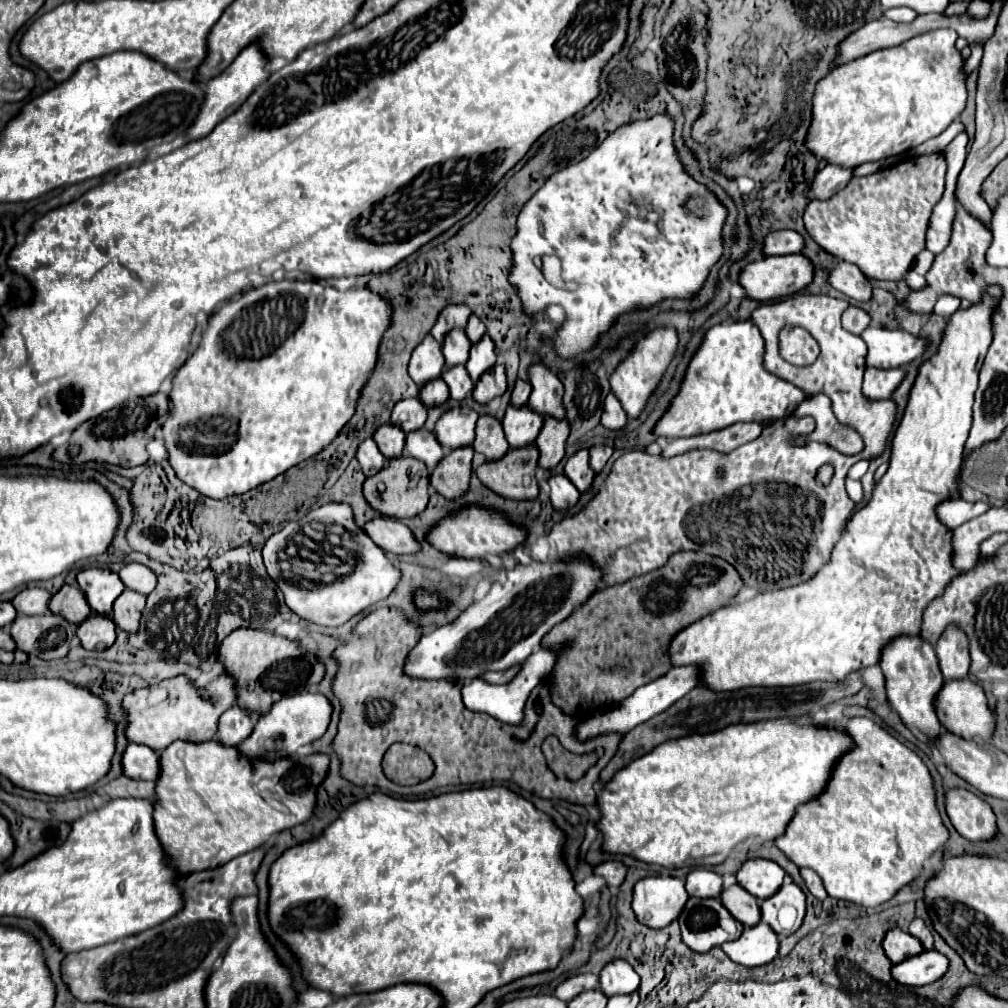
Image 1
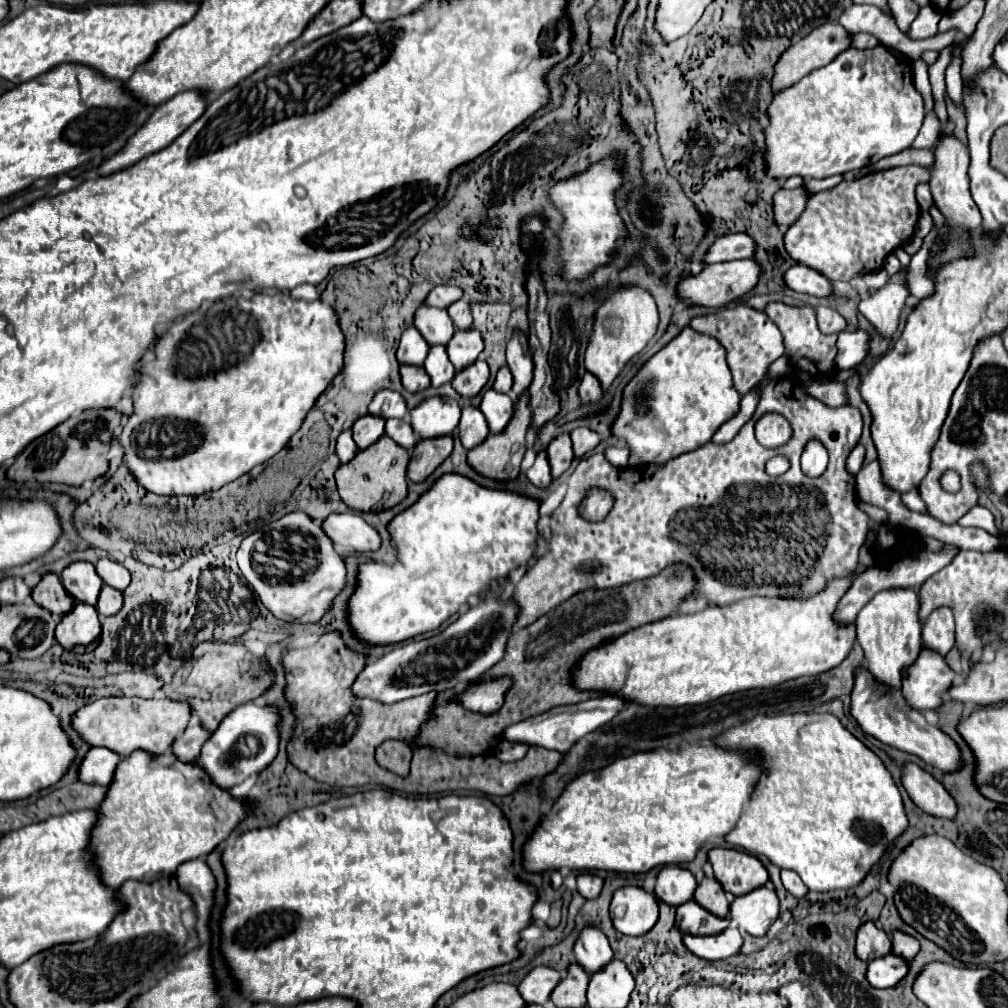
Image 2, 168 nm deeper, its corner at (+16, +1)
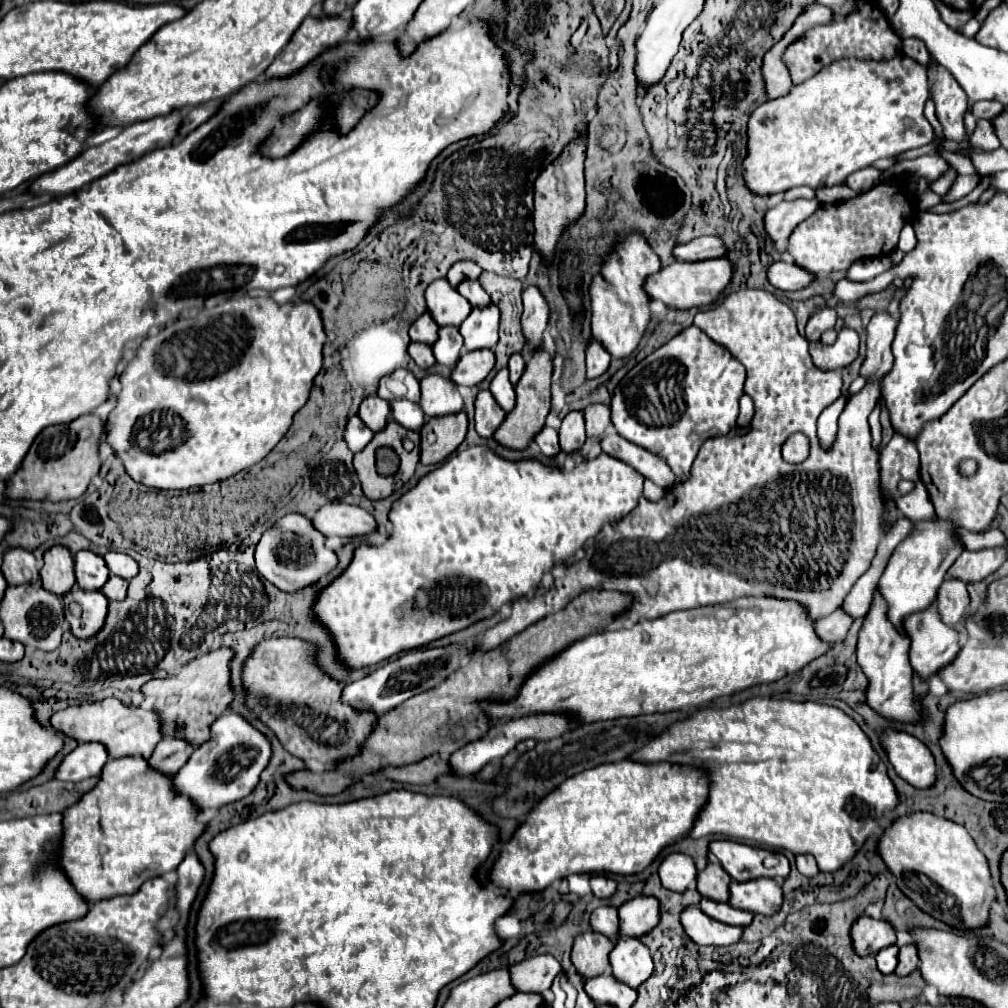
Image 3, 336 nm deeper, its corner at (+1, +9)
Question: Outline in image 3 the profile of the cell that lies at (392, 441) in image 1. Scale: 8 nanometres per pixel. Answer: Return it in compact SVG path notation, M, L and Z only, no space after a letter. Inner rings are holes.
M369 396L359 406L359 418L373 430L381 432L387 426L391 414L391 404L387 400L381 400L379 396Z

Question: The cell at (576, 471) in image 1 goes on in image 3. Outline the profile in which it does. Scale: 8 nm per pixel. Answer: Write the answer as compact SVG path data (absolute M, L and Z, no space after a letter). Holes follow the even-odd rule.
M569 412L563 418L563 424L559 428L559 440L561 440L561 450L565 454L577 452L585 444L585 422L583 422L583 412Z

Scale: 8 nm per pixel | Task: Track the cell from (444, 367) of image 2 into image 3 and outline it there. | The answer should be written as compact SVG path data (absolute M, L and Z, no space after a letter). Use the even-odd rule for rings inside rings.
M445 326L439 328L439 340L433 344L433 354L439 364L453 368L459 362L463 350L463 336L459 334L459 328Z

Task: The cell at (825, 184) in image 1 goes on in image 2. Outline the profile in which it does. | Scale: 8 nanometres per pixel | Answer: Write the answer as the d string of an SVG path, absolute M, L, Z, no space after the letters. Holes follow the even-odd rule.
M800 186L796 190L778 190L774 194L774 220L776 220L776 226L780 226L780 228L792 226L800 218L802 210L806 206L806 198L808 196L806 196L804 186Z

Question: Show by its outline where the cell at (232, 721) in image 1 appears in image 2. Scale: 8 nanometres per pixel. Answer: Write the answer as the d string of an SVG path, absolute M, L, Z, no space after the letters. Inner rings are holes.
M190 720L188 728L172 742L170 750L176 756L176 760L192 762L200 754L200 748L202 748L204 740L208 740L208 736L210 736L210 732L204 732L204 728L200 728L198 720Z

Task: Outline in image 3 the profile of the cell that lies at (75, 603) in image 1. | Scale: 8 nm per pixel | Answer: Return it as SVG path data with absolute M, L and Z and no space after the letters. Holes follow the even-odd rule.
M53 546L51 550L45 552L45 566L41 570L41 580L43 588L55 592L57 596L65 596L73 588L75 584L73 556L67 548Z

